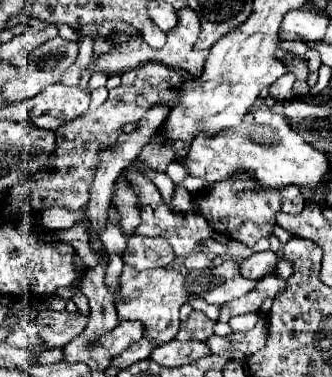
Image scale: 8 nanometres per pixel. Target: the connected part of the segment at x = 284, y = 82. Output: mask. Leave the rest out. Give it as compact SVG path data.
M285 73L283 77L279 77L271 87L269 87L269 95L293 95L291 91L291 83L295 83L295 75L293 73Z

